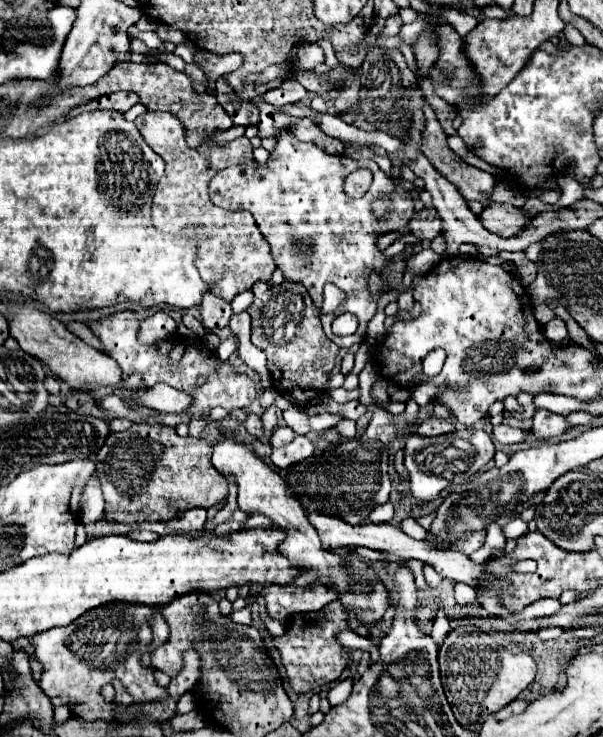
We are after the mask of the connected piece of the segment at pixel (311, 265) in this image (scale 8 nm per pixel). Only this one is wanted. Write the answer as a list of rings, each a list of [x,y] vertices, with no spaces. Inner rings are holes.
[[[286,129],[276,133],[274,139],[276,139],[276,147],[270,153],[270,159],[266,163],[250,163],[250,165],[244,165],[244,167],[234,165],[234,167],[228,167],[228,169],[216,173],[216,177],[210,181],[212,203],[222,207],[222,209],[228,209],[228,211],[250,211],[254,215],[256,225],[260,227],[264,239],[272,247],[272,257],[274,257],[278,269],[286,275],[288,281],[302,283],[308,289],[308,293],[310,293],[310,297],[312,297],[312,301],[318,309],[322,307],[322,289],[324,289],[326,283],[334,283],[338,289],[344,291],[344,295],[346,295],[344,303],[332,315],[320,315],[320,319],[322,319],[324,333],[328,335],[328,339],[332,339],[338,347],[348,349],[348,347],[364,341],[366,325],[376,313],[378,299],[380,299],[380,295],[384,295],[388,291],[388,285],[382,281],[384,279],[382,273],[386,271],[390,261],[384,261],[384,253],[376,249],[378,235],[374,231],[374,225],[376,225],[378,219],[372,213],[370,203],[374,199],[378,199],[380,195],[388,195],[394,201],[394,207],[410,207],[412,197],[402,187],[392,185],[390,177],[370,159],[354,161],[354,159],[348,159],[344,155],[328,155],[326,151],[322,151],[314,143],[298,141],[294,137],[294,133],[286,131]],[[356,165],[362,165],[362,167],[370,169],[372,175],[374,175],[370,191],[362,199],[350,199],[344,193],[344,179],[352,171],[356,171]],[[342,313],[354,313],[360,321],[358,331],[350,337],[338,337],[330,329],[332,321]]]

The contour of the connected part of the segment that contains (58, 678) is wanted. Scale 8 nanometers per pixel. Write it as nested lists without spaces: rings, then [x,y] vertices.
[[[104,605],[104,607],[96,607],[88,613],[82,615],[82,621],[74,621],[66,627],[56,627],[44,633],[38,633],[32,637],[34,645],[36,645],[36,659],[44,665],[44,673],[42,673],[42,681],[40,687],[42,691],[54,699],[54,697],[66,697],[70,711],[74,715],[80,715],[86,721],[96,721],[96,719],[108,719],[108,721],[116,721],[116,703],[106,703],[100,695],[102,685],[112,683],[114,679],[120,679],[126,689],[130,691],[130,695],[136,699],[138,707],[144,703],[152,703],[152,701],[162,701],[168,697],[168,691],[164,687],[158,687],[154,681],[154,673],[152,669],[144,669],[140,663],[140,657],[144,655],[144,651],[148,651],[148,645],[152,641],[152,629],[148,625],[148,619],[154,615],[154,607],[146,607],[146,605]]]

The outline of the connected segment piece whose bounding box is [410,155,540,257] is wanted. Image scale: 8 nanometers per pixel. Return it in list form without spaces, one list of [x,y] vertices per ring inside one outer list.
[[[420,155],[418,161],[410,165],[410,169],[412,169],[418,177],[424,179],[424,183],[426,183],[424,187],[426,187],[426,191],[430,191],[430,195],[432,195],[432,199],[434,199],[434,207],[438,209],[440,217],[444,219],[444,237],[446,237],[446,243],[448,243],[448,249],[446,249],[446,255],[448,255],[448,257],[456,257],[456,255],[458,255],[458,247],[460,247],[462,243],[472,243],[472,245],[478,245],[478,247],[488,245],[488,247],[494,247],[494,249],[498,249],[498,251],[524,251],[530,243],[540,241],[540,233],[538,233],[532,225],[530,225],[526,231],[522,231],[520,235],[512,237],[512,239],[504,239],[504,237],[498,237],[496,233],[488,231],[488,229],[480,223],[478,215],[468,209],[468,205],[466,205],[464,197],[460,195],[460,191],[458,191],[448,179],[444,179],[444,177],[430,165],[430,161],[428,161],[424,155]]]

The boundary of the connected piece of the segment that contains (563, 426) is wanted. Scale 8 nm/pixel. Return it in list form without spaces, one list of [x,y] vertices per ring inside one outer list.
[[[538,409],[534,413],[534,425],[532,425],[532,433],[538,441],[546,441],[552,437],[562,435],[564,431],[570,429],[570,423],[566,421],[566,417],[550,413],[546,409]]]

